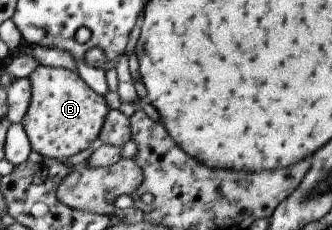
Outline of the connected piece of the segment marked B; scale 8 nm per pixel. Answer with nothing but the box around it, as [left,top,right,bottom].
[22,66,108,162]

